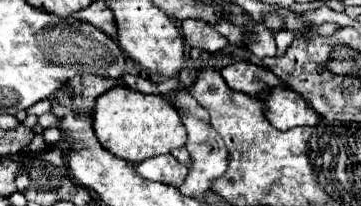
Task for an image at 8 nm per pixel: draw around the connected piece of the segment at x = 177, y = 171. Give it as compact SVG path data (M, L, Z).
M163 154L157 158L149 158L141 164L135 164L135 170L147 180L155 180L155 182L171 184L171 186L183 184L187 176L187 166L177 162L171 154Z

